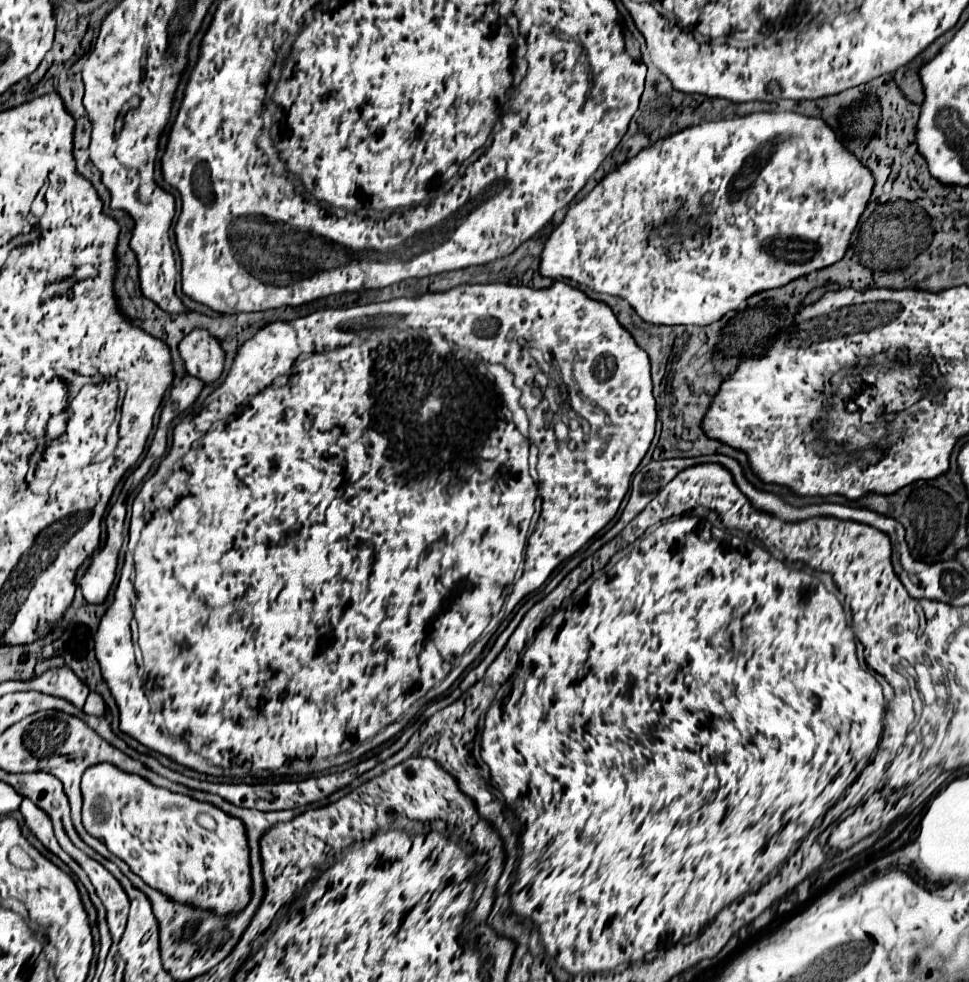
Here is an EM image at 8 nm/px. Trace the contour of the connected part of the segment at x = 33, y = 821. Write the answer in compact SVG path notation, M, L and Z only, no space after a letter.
M29 801L29 807L23 807L23 805L21 805L19 809L21 809L23 817L25 817L27 827L35 833L35 837L37 837L51 853L55 853L61 861L65 861L65 863L71 867L71 871L75 873L73 859L59 847L59 843L57 843L57 839L55 839L55 833L53 833L53 827L51 827L51 819L45 815L45 811L41 811L39 807L35 807L31 801Z

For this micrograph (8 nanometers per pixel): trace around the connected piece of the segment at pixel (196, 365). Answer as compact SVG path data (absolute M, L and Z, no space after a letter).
M203 329L189 333L179 343L179 353L185 361L187 373L205 383L215 381L223 371L221 343L211 339L211 335L207 335L207 331Z

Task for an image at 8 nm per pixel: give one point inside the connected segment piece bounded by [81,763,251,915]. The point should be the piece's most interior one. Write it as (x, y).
(156, 832)

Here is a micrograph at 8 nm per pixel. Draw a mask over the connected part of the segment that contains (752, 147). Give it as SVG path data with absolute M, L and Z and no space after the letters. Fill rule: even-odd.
M749 113L745 117L735 117L729 121L709 121L701 125L691 125L675 135L669 135L665 139L655 141L653 145L639 151L635 157L621 163L615 171L607 173L597 187L583 197L579 203L575 203L571 209L567 209L565 219L561 225L557 225L551 235L545 241L545 247L541 251L541 263L539 273L543 277L551 279L571 279L579 285L585 285L597 293L607 293L613 297L625 299L635 313L653 325L697 325L705 327L715 321L719 321L729 311L737 311L739 303L749 299L755 293L769 291L783 287L799 277L805 277L813 271L819 271L823 267L829 267L843 259L851 235L871 199L875 179L869 167L865 167L835 135L835 131L817 117L807 117L799 113ZM669 221L679 221L681 225L675 225L675 235L663 239L659 237L659 227Z

